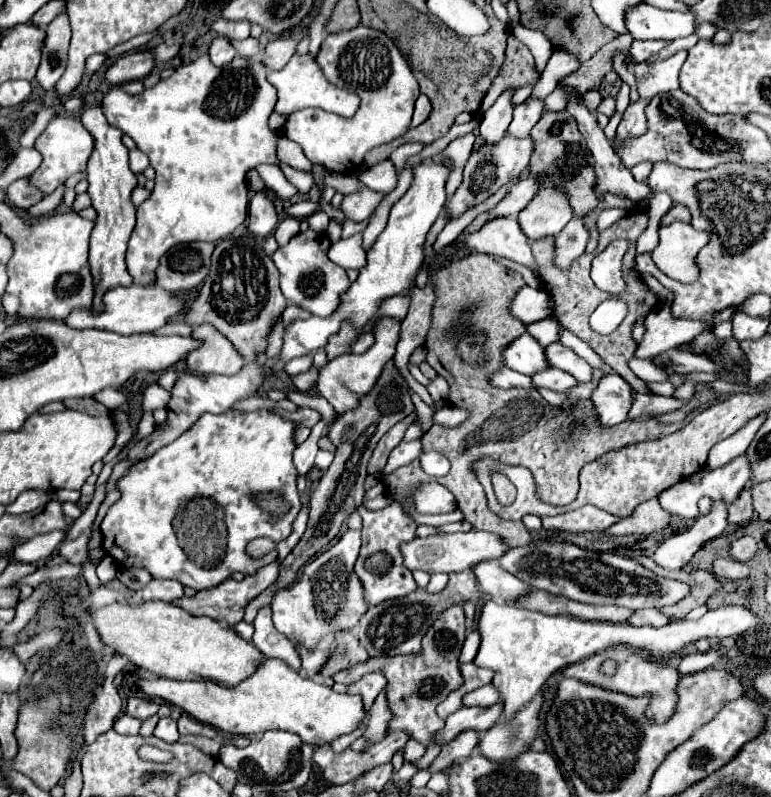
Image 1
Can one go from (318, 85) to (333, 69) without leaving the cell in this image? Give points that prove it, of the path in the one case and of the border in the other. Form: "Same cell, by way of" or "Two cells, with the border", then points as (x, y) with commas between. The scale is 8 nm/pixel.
Two cells, with the border (360, 99), (355, 93), (335, 87), (335, 85), (329, 83), (325, 79), (321, 68), (317, 65), (315, 56)

